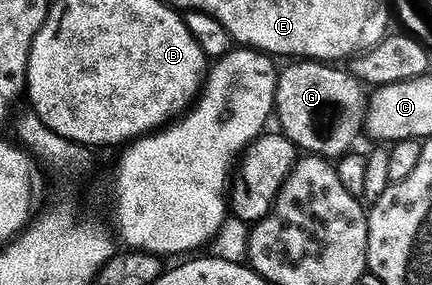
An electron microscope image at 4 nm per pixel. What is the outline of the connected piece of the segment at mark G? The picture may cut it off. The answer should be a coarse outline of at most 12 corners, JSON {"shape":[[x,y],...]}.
{"shape":[[304,60],[280,75],[279,129],[343,158],[369,95],[347,69]]}

